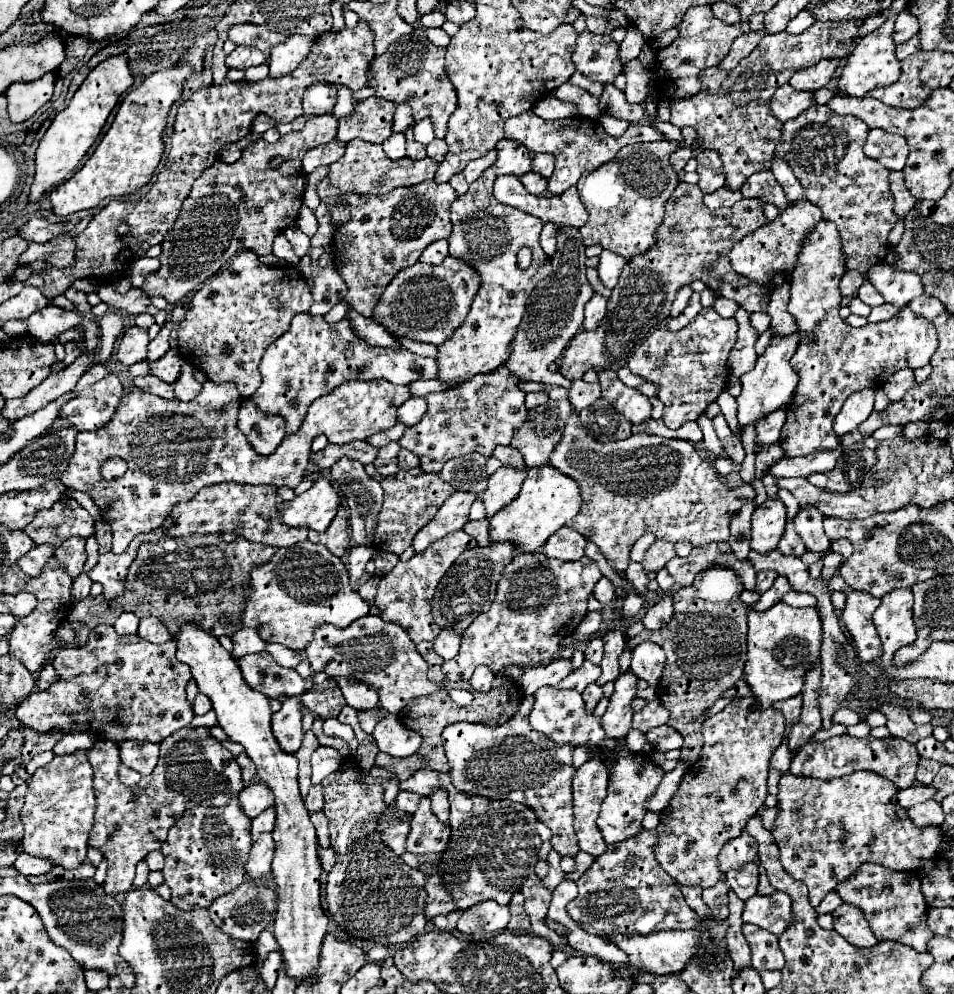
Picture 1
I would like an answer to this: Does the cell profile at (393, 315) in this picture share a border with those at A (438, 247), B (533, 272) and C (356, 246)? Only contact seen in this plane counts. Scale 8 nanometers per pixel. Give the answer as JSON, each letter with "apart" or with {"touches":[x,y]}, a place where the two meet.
{"A":{"touches":[433,264]},"B":{"touches":[473,296]},"C":{"touches":[389,284]}}

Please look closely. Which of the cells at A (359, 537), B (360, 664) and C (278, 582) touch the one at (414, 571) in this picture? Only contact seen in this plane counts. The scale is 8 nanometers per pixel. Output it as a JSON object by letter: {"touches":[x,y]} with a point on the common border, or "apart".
{"A":"apart","B":{"touches":[398,626]},"C":{"touches":[376,606]}}

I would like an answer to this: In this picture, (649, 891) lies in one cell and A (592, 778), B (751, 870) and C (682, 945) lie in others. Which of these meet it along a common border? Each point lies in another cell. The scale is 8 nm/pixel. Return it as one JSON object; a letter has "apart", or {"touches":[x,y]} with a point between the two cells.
{"A":{"touches":[603,852]},"B":"apart","C":{"touches":[672,929]}}

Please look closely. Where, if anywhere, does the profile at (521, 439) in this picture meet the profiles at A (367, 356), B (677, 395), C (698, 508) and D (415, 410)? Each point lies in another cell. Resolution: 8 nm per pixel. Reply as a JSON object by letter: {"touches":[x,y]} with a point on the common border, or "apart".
{"A":"apart","B":"apart","C":{"touches":[560,437]},"D":"apart"}

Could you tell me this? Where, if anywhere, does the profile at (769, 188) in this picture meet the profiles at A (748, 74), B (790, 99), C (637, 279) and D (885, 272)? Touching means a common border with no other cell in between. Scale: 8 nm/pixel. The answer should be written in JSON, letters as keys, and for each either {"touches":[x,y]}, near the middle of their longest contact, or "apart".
{"A":{"touches":[752,175]},"B":"apart","C":{"touches":[755,197]},"D":"apart"}

